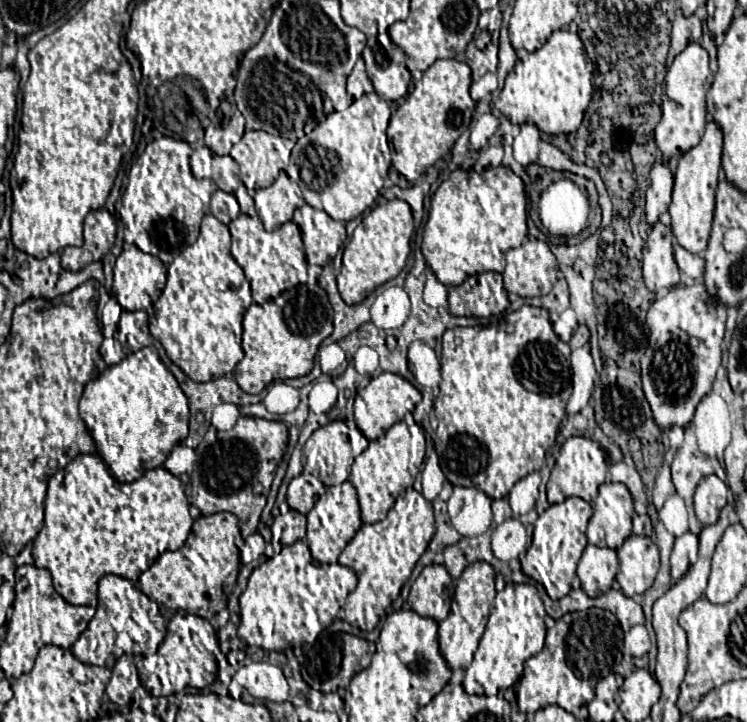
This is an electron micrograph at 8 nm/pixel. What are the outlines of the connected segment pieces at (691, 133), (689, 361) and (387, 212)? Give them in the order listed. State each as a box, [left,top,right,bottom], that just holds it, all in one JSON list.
[[654,42,712,162],[642,284,726,430],[336,200,414,304]]

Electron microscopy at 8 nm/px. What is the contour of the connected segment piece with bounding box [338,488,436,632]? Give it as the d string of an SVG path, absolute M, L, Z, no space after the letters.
M408 488L400 498L396 498L394 508L388 512L386 520L374 524L362 524L356 536L342 550L338 562L352 568L358 576L358 586L352 594L348 594L344 602L344 620L362 632L374 630L380 616L392 606L398 598L404 582L410 578L412 568L418 558L428 548L436 532L432 504L414 488Z

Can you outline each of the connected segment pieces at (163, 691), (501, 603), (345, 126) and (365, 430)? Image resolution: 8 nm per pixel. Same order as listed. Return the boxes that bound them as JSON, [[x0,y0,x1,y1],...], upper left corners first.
[[137,613,229,697],[467,584,546,695],[310,92,391,222],[354,372,422,440]]

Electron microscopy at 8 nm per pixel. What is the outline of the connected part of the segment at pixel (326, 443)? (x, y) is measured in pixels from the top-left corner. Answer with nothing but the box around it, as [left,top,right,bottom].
[306,420,354,486]

